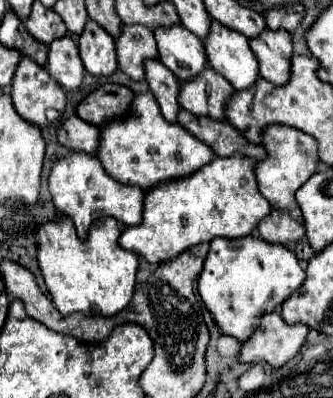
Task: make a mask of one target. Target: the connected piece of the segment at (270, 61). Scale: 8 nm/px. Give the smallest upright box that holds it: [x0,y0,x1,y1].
[250,30,292,86]

